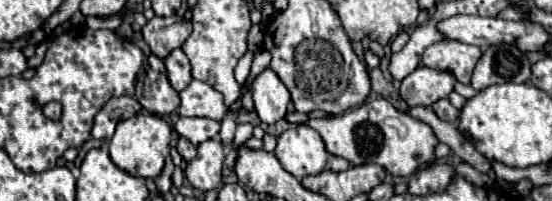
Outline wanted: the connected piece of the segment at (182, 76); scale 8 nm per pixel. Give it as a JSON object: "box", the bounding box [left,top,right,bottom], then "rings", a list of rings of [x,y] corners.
{"box":[165,48,191,92],"rings":[[[175,48],[165,58],[165,66],[167,66],[167,78],[169,78],[171,86],[177,92],[181,92],[191,82],[191,64],[189,64],[185,52],[181,48]]]}

